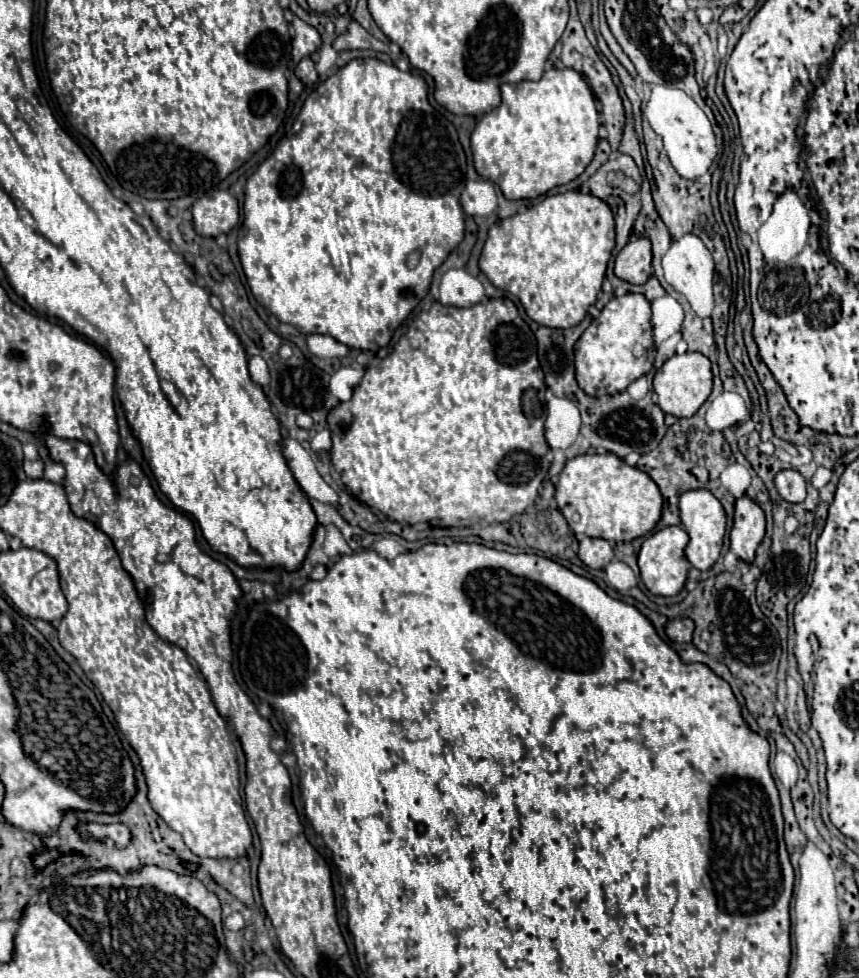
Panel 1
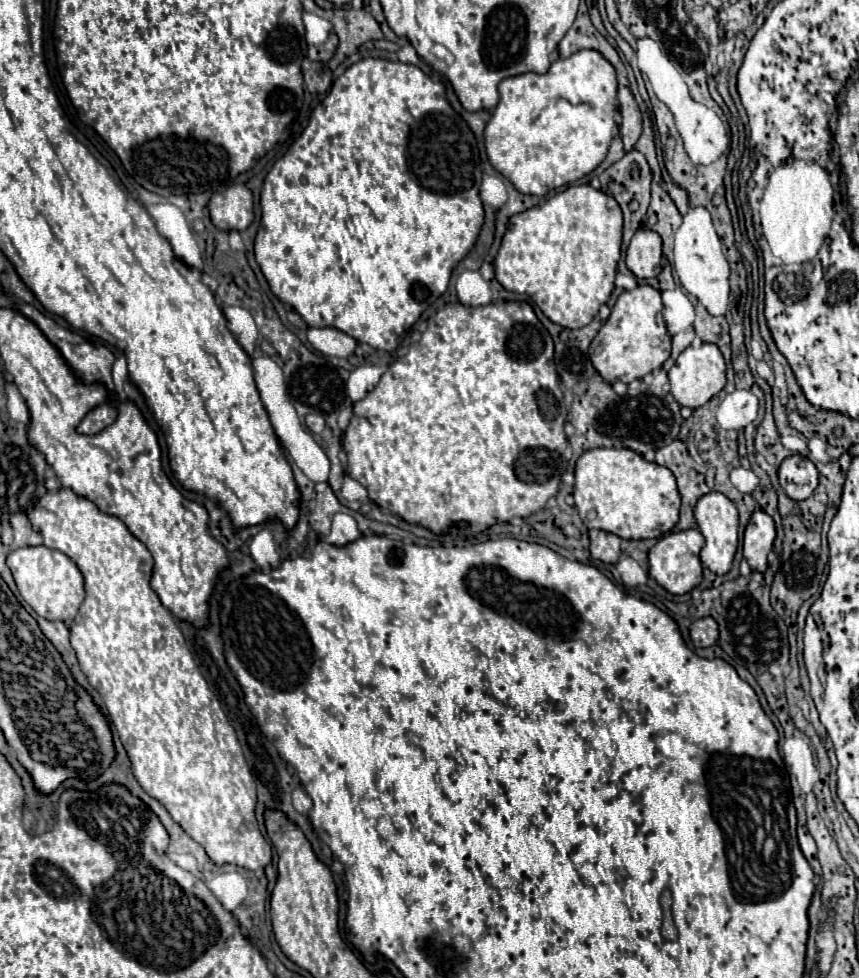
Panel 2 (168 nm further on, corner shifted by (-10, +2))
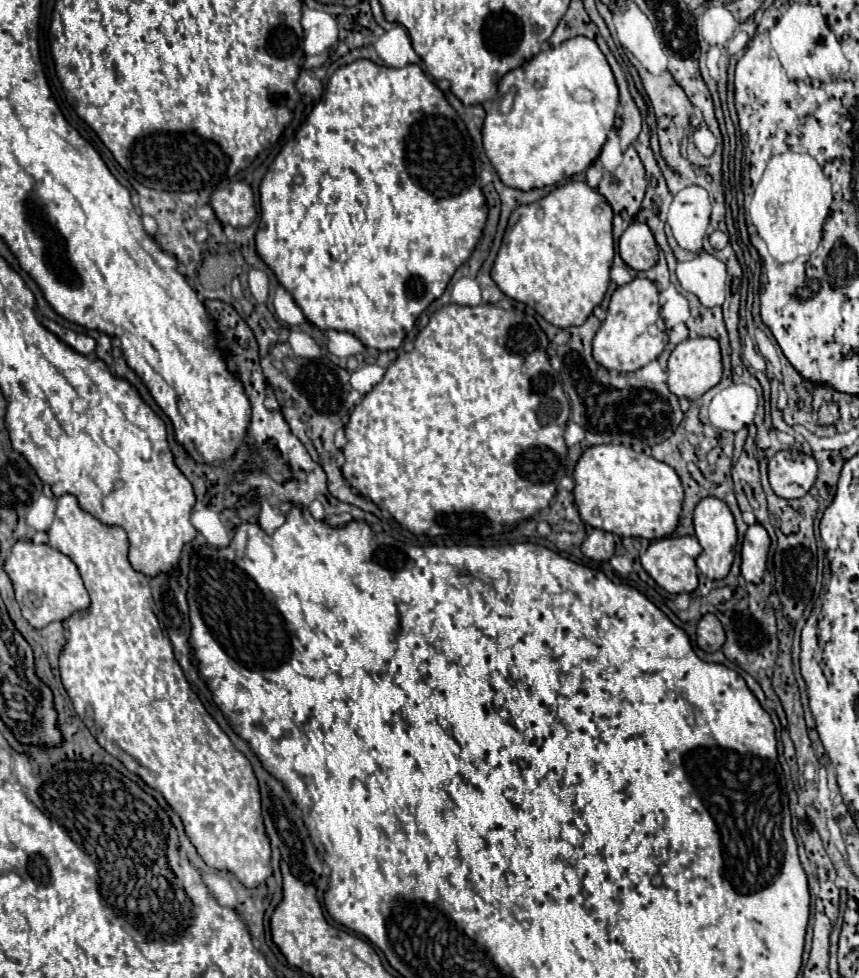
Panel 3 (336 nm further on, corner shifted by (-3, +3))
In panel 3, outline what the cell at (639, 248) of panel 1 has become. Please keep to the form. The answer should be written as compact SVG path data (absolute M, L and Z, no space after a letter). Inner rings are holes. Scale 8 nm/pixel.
M632 223L620 237L620 257L634 271L648 271L656 263L658 245L646 223Z

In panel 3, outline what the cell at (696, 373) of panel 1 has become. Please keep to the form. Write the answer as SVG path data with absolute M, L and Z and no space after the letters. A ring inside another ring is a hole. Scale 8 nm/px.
M696 337L682 341L668 359L668 389L676 397L686 397L690 401L700 399L708 389L718 385L722 379L722 359L720 359L720 347L716 339L710 337Z

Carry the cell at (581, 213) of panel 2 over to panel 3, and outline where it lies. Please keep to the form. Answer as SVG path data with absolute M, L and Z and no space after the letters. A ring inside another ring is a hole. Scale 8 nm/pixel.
M586 181L556 187L536 203L520 205L508 219L500 251L492 267L498 289L532 309L554 327L584 323L604 299L614 258L612 207Z

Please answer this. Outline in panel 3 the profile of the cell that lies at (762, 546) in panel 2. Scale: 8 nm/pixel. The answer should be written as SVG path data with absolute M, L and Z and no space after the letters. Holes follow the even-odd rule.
M760 523L748 527L742 543L742 575L750 583L760 583L766 567L770 537Z

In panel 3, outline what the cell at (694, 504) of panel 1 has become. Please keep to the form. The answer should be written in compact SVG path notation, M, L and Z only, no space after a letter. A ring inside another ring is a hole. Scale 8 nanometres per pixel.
M702 499L696 509L694 509L694 529L696 529L696 537L702 545L702 553L696 559L698 569L708 577L708 579L724 579L730 571L730 565L734 561L734 547L736 547L736 523L734 517L728 509L728 505L720 499Z

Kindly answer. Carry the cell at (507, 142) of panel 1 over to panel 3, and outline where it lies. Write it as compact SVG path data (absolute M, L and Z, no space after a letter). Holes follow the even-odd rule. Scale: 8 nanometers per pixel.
M574 37L564 41L560 47L540 51L528 65L518 67L500 79L498 97L492 101L482 127L484 151L504 185L520 191L542 189L546 185L560 183L594 163L602 145L606 143L608 131L614 127L616 107L618 87L606 57L592 39ZM510 91L514 91L512 107L504 113L502 103Z

